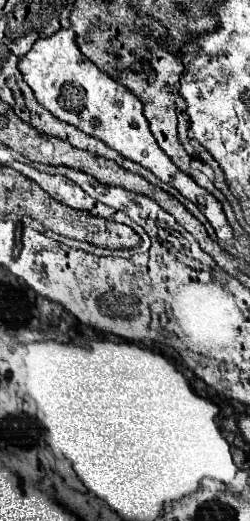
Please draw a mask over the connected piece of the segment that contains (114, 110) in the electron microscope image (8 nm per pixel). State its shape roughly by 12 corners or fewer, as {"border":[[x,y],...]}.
{"border":[[72,28],[18,68],[62,122],[148,168],[232,240],[220,202],[160,150],[142,102]]}

